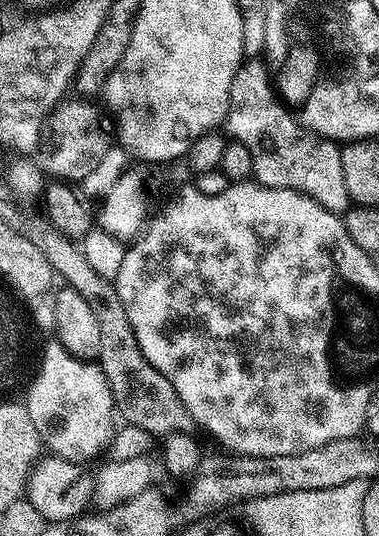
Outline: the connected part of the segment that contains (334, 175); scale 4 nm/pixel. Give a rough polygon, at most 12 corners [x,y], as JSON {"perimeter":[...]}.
{"perimeter":[[256,58],[229,89],[227,133],[258,185],[351,205],[339,145],[293,117]]}

